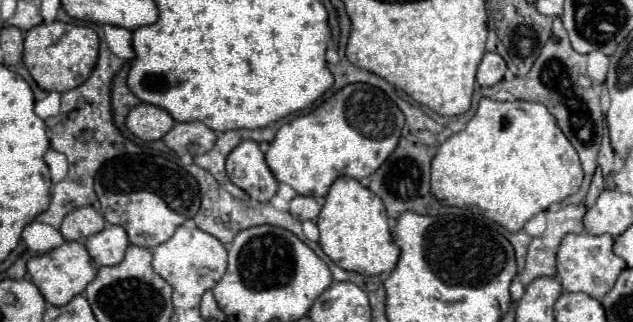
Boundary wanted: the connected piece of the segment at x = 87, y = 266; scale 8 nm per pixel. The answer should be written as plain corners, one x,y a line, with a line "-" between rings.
64,242
62,246
54,248
54,250
46,252
46,254
30,258
28,260
28,272
32,276
32,282
40,288
46,302
50,302
54,306
64,306
74,296
78,296
78,294
82,294
86,290
86,286
92,282
92,278
96,278
98,266
90,258
84,244
80,244
80,242

